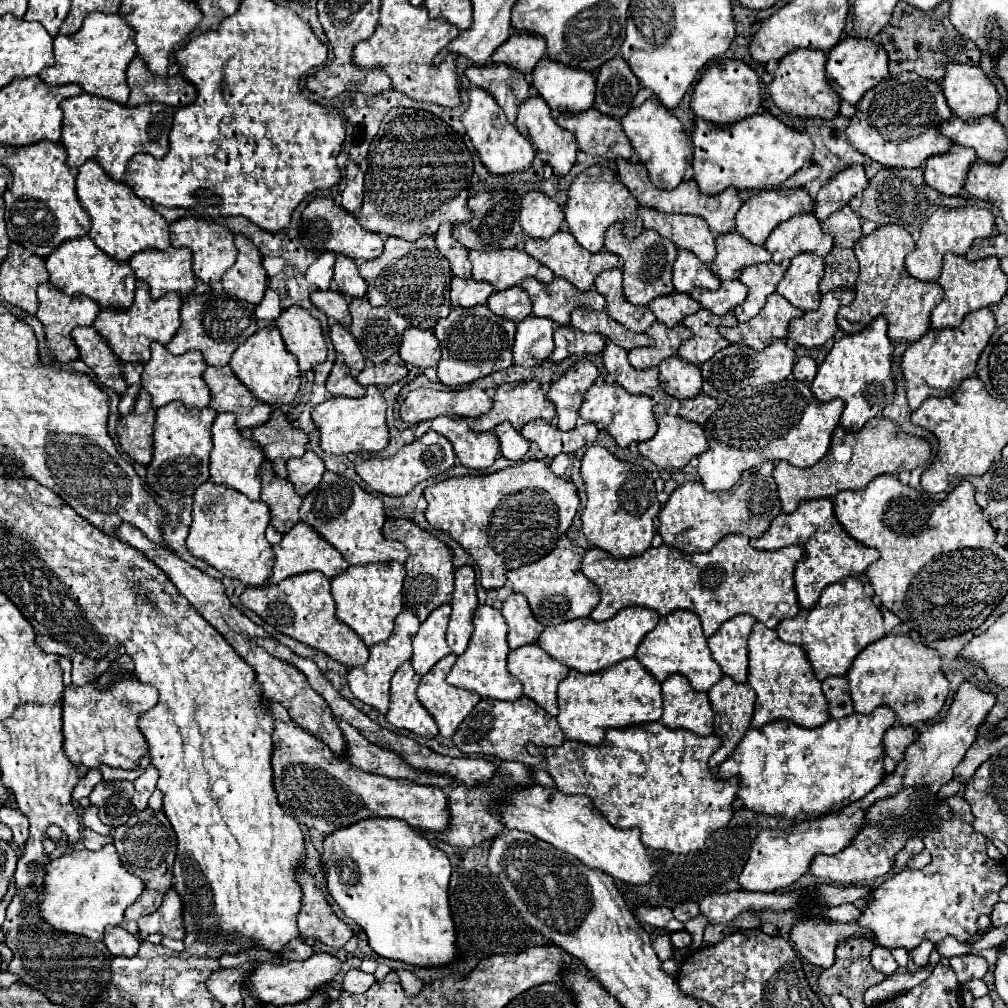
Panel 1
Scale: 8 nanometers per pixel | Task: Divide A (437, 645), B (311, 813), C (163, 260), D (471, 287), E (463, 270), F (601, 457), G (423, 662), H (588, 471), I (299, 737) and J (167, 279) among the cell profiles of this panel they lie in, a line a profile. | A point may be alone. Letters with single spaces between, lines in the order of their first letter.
A G
B I
C J
D
E
F H

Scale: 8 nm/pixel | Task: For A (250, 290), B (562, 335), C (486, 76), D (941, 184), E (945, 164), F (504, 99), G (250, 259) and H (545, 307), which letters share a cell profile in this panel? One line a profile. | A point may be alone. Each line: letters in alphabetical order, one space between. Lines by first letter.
A G
B
C F
D E
H

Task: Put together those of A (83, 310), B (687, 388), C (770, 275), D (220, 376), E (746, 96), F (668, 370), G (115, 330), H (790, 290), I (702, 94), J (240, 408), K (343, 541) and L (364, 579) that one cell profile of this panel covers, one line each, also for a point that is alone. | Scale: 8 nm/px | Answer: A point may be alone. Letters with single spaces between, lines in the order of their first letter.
A
B F
C
D J
E I
G
H
K
L

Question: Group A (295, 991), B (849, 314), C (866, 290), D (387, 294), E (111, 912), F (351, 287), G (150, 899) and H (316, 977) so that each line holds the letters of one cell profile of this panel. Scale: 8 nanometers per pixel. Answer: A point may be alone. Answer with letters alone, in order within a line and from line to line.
A H
B C
D
E
F
G

